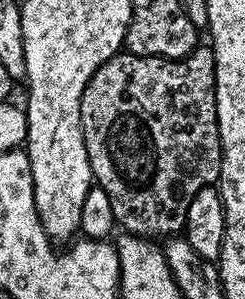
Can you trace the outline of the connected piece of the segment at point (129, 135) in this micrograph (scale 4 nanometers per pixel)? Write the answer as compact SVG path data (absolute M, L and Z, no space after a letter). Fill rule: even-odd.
M198 47L186 57L173 61L170 57L140 57L128 51L117 53L107 63L103 63L91 75L87 87L83 91L81 100L81 126L83 139L87 147L87 159L91 163L93 180L107 195L113 204L113 219L121 225L126 234L134 237L148 237L150 239L169 239L180 234L185 227L187 207L191 207L191 199L199 195L199 191L216 186L221 179L221 140L217 126L217 100L215 99L215 59L212 48Z

